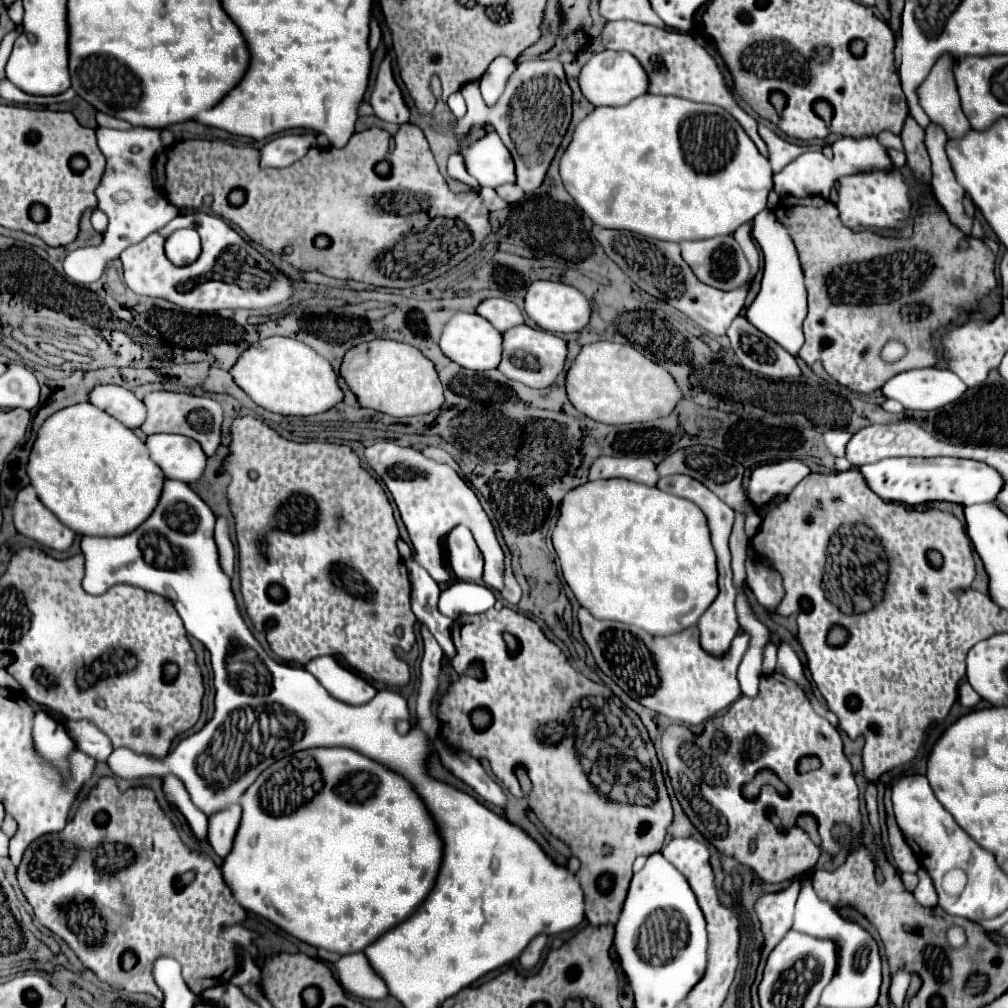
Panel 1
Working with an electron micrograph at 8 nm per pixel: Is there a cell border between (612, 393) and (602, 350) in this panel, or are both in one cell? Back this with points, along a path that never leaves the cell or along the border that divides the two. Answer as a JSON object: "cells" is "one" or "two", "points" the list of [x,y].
{"cells":"one","points":[[613,372]]}

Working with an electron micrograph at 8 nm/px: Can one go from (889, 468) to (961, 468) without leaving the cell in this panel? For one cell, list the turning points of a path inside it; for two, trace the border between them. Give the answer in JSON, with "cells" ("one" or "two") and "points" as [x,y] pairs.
{"cells":"one","points":[[925,471]]}

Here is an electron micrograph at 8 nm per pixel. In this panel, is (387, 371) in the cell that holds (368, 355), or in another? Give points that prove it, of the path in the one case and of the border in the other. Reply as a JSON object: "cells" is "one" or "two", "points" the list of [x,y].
{"cells":"one","points":[[378,365]]}

